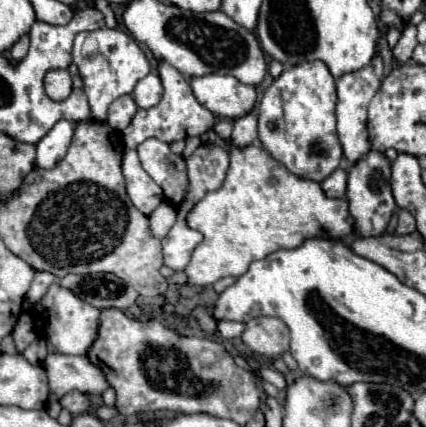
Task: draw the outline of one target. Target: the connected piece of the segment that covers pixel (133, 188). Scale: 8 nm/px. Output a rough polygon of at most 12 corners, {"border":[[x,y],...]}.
{"border":[[126,149],[122,171],[134,207],[150,215],[166,199]]}

